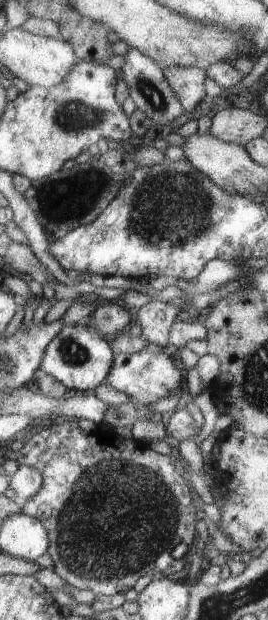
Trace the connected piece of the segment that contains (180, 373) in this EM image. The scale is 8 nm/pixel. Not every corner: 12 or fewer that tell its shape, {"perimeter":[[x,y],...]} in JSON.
{"perimeter":[[171,351],[118,354],[106,382],[150,409],[188,398]]}

